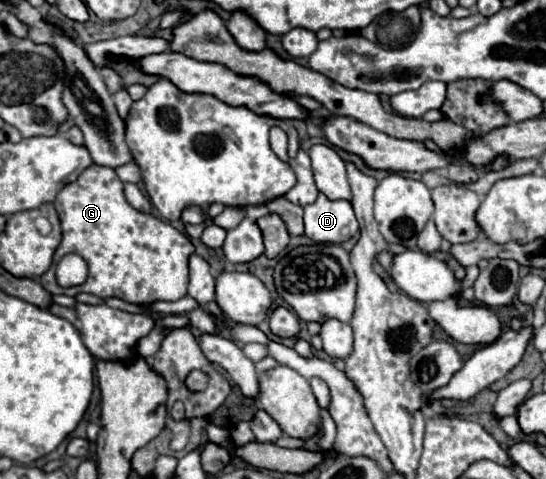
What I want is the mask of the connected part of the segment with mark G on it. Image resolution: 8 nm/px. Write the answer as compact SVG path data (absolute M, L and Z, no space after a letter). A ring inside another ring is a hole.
M91 165L77 181L59 191L53 205L63 227L63 241L55 251L51 269L41 277L41 285L51 295L77 295L85 291L101 299L119 297L137 305L151 301L177 301L187 295L187 261L191 253L195 253L193 243L167 221L131 207L123 195L123 183L111 167ZM67 253L79 253L87 259L89 277L83 285L65 289L55 279L55 267Z

